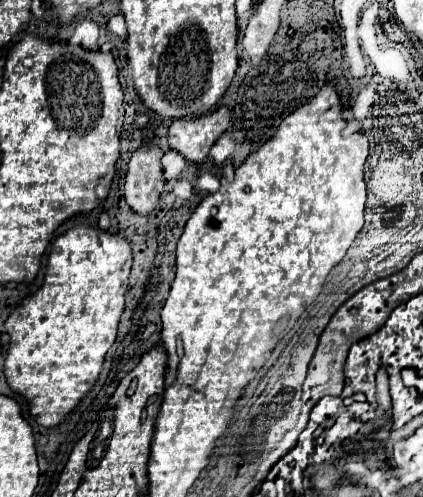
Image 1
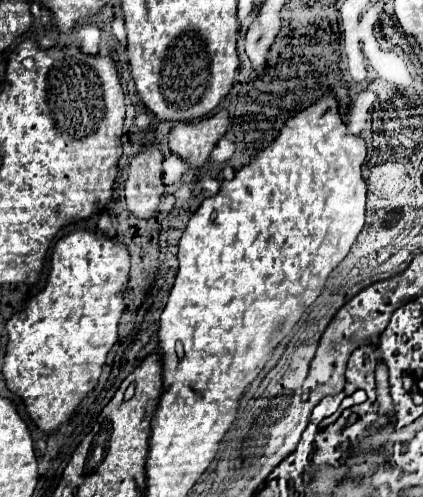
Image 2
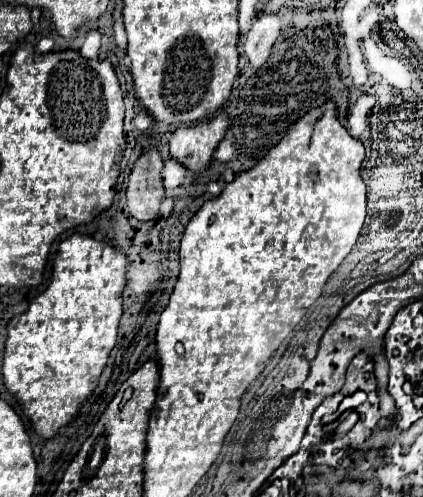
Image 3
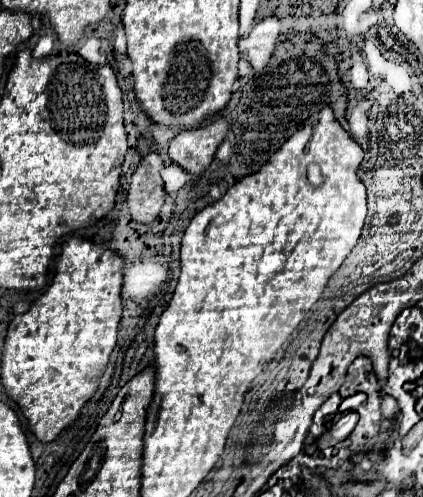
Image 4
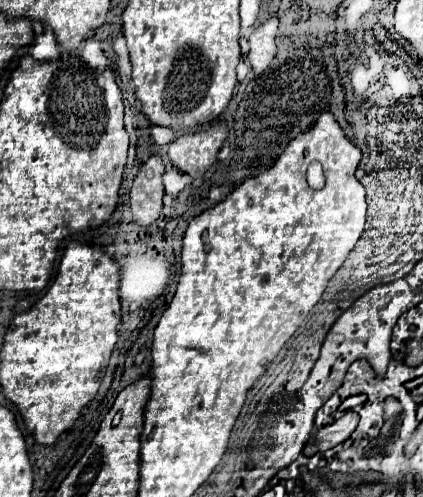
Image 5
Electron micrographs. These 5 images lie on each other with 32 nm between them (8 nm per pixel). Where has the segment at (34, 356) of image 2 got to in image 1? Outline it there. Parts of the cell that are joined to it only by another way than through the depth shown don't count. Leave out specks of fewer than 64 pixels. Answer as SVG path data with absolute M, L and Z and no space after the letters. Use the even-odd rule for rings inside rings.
M76 224L60 234L50 248L42 286L26 296L4 322L10 334L4 374L10 388L22 394L30 404L30 414L38 424L50 428L74 410L80 398L94 386L102 370L104 356L116 340L116 328L124 310L124 294L132 268L132 242L122 234L98 230L88 224Z

